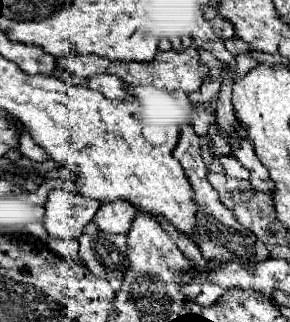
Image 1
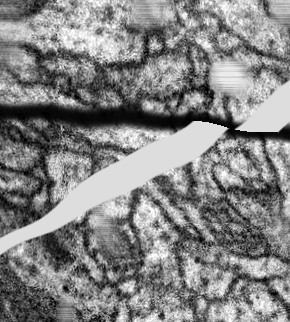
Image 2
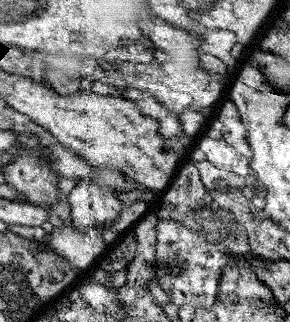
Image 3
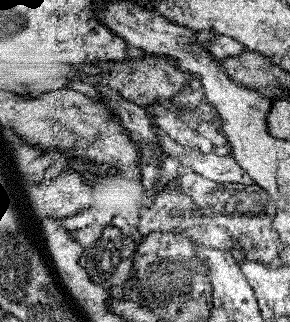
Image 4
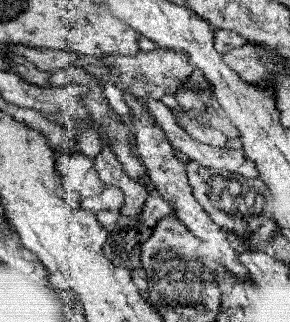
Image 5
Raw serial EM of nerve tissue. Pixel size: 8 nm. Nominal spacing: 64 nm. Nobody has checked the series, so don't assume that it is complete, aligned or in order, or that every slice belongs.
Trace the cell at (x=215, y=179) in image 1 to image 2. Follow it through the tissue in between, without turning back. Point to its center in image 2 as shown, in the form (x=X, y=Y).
(x=222, y=174)

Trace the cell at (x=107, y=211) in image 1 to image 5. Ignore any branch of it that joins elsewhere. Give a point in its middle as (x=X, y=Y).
(x=112, y=199)

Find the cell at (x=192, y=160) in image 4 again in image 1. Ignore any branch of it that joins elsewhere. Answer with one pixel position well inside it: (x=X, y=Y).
(x=233, y=168)

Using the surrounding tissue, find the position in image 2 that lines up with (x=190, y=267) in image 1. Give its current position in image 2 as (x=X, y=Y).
(x=198, y=259)

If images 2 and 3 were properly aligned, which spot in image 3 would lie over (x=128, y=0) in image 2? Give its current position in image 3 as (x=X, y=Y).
(x=139, y=8)

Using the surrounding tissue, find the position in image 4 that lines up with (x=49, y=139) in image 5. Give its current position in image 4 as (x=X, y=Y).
(x=27, y=157)

